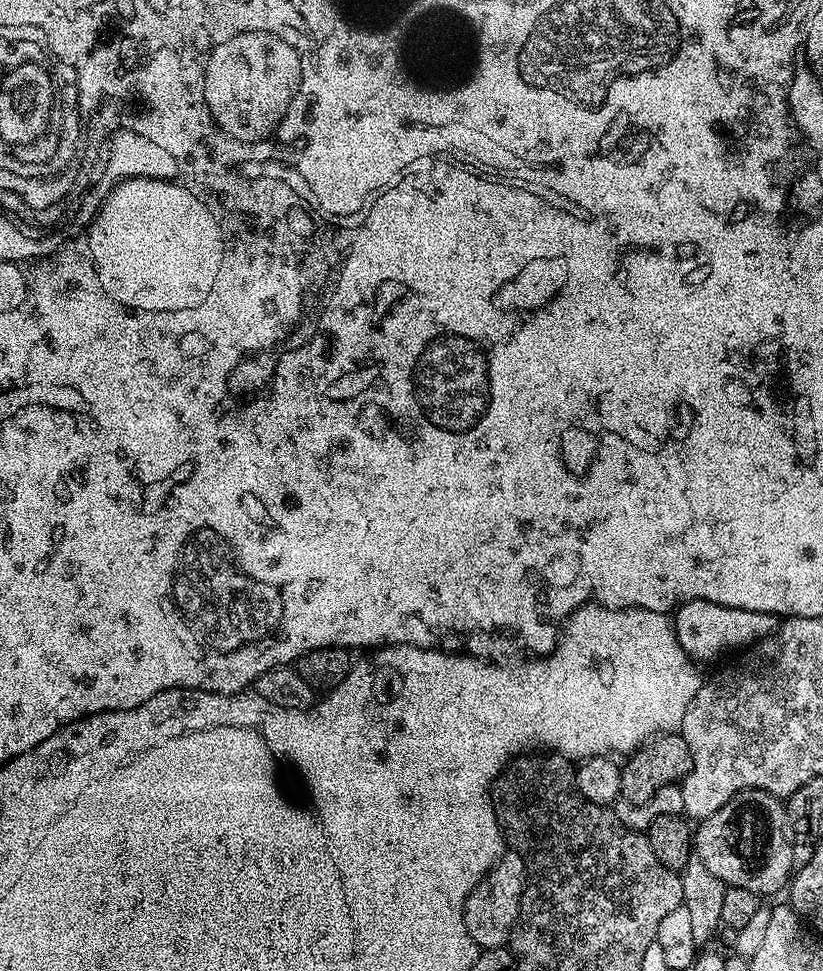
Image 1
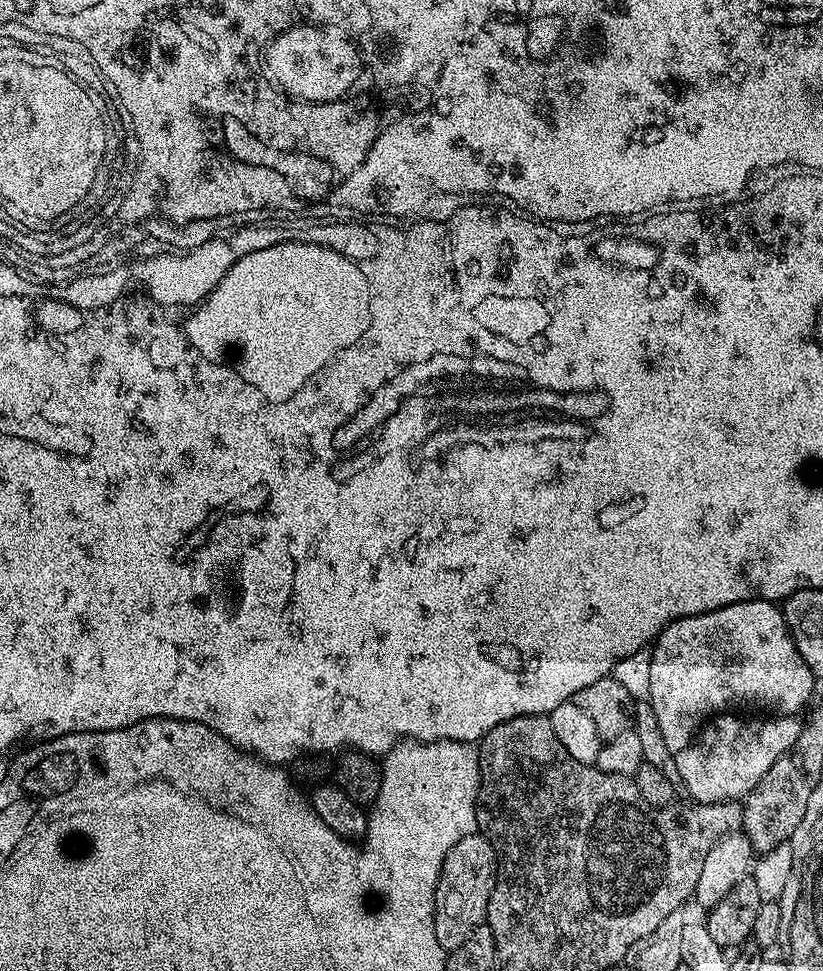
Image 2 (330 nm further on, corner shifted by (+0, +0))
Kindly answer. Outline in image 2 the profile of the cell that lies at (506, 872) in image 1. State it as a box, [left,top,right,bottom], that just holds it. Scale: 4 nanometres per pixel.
[436,834,496,950]

